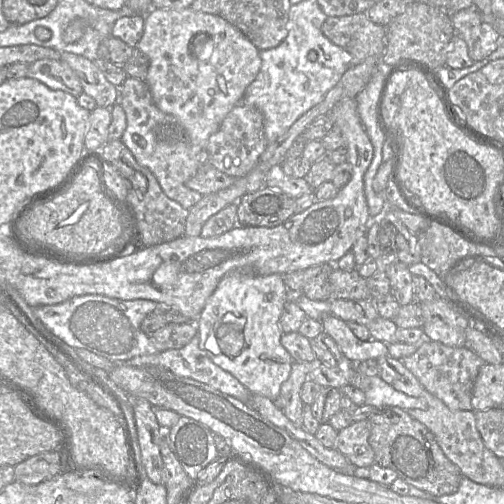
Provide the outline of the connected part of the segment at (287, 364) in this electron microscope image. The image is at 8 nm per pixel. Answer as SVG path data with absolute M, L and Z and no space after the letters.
M242 271L227 274L207 299L197 319L200 335L199 348L217 366L233 375L251 394L258 394L274 401L280 396L281 385L289 378L293 359L282 346L281 314L287 301L287 287L281 274L252 275Z

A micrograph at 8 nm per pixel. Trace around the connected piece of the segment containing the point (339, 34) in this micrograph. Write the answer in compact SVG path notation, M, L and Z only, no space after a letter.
M366 13L327 17L322 33L352 56L352 66L368 57L382 57L386 47L385 27L370 21Z

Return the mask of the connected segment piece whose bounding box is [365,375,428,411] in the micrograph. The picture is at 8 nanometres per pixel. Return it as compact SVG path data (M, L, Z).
M379 375L370 377L370 386L365 391L365 404L375 408L399 407L426 410L428 404L424 398L409 396L396 390Z

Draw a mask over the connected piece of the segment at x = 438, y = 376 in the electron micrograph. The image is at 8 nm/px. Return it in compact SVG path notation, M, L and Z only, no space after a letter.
M424 339L415 353L401 359L405 367L432 395L440 399L451 410L470 411L472 390L477 375L485 362L470 348L451 347L441 342Z

